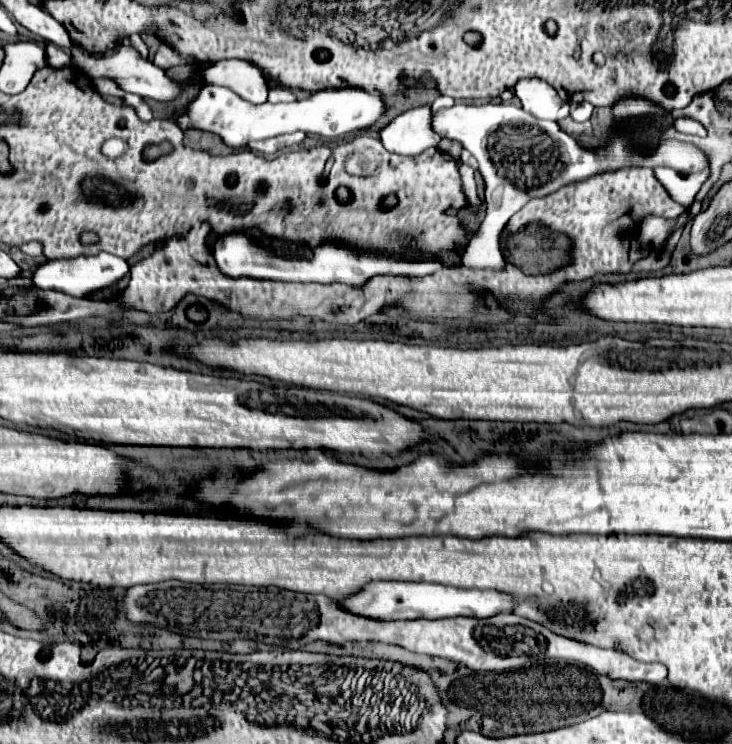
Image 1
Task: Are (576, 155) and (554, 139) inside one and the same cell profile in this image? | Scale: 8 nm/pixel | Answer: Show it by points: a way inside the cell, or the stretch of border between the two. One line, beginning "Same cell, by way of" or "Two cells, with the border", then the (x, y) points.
Same cell, by way of (568, 142)

